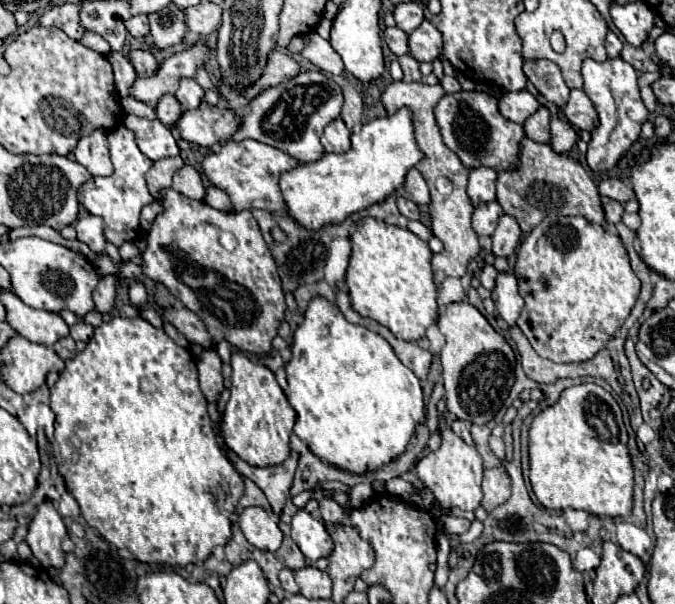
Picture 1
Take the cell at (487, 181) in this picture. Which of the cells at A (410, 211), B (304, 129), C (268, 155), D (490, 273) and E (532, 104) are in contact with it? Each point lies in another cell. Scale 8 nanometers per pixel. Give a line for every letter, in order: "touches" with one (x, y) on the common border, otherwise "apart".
A: apart
B: apart
C: apart
D: apart
E: apart

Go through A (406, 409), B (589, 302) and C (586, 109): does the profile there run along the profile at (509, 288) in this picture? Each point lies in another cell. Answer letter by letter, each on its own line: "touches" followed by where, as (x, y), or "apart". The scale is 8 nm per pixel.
A: apart
B: touches (520, 295)
C: apart

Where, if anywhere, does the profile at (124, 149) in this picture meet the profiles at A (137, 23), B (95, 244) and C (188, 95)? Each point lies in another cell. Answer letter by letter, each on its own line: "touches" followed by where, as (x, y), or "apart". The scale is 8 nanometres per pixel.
A: apart
B: touches (103, 225)
C: apart

